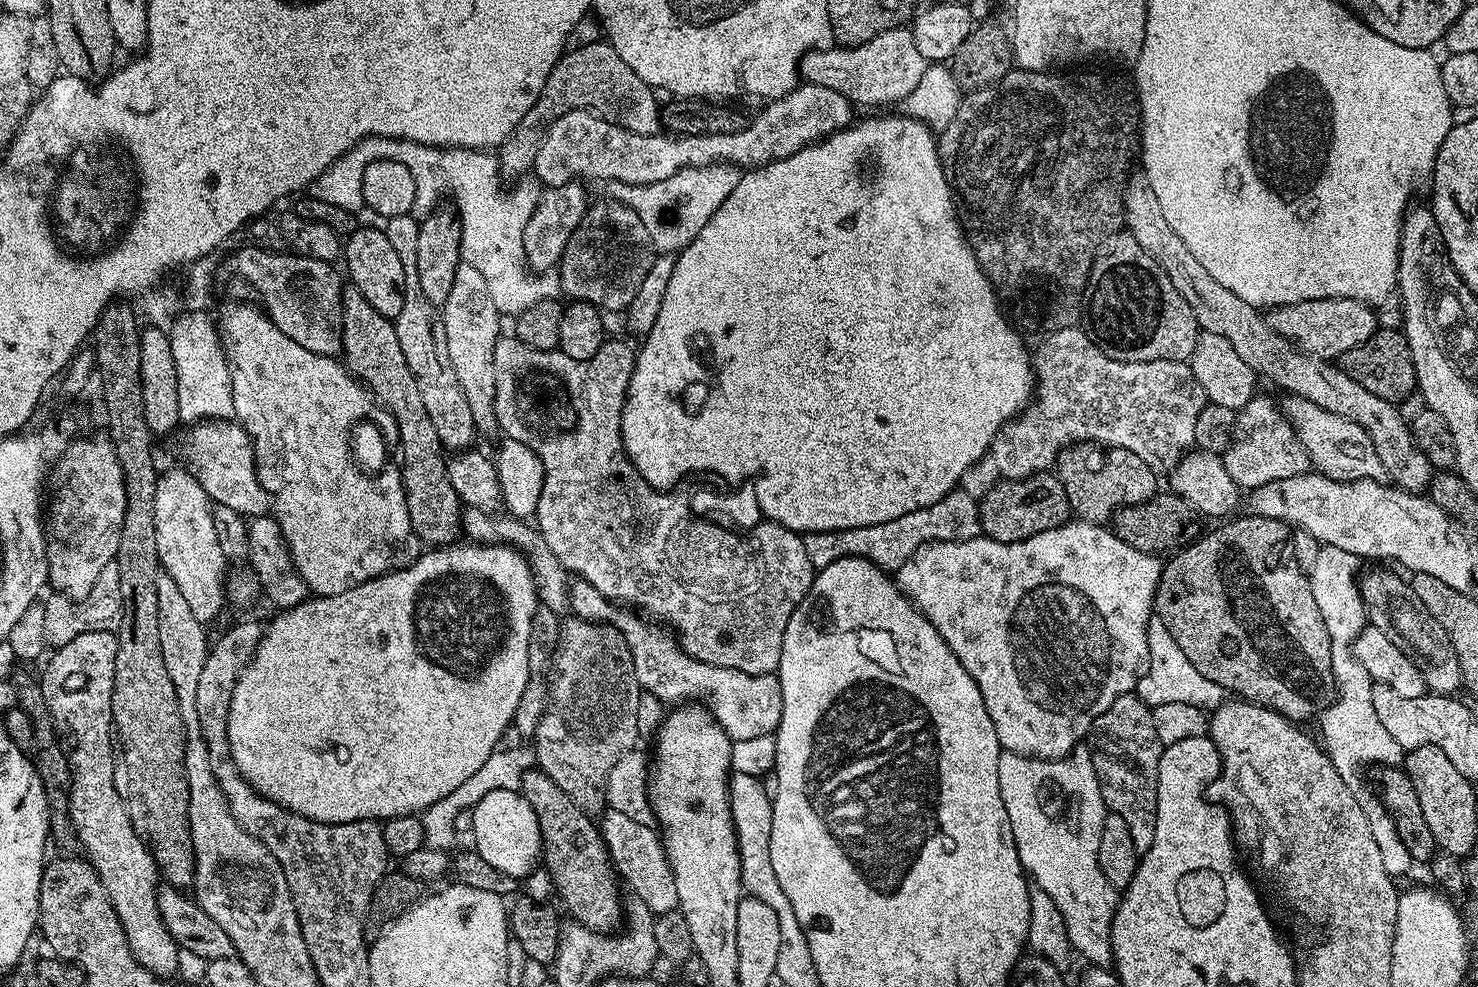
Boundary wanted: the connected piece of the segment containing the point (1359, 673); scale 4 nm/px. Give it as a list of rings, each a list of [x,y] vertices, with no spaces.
[[[1332,649],[1332,669],[1336,680],[1337,699],[1330,708],[1322,712],[1318,718],[1322,732],[1322,744],[1331,760],[1331,764],[1338,771],[1339,777],[1346,782],[1347,789],[1354,795],[1354,800],[1362,809],[1366,822],[1370,825],[1370,832],[1381,851],[1382,866],[1394,878],[1406,873],[1413,867],[1414,861],[1410,852],[1402,843],[1398,830],[1394,827],[1394,820],[1385,809],[1379,796],[1363,779],[1364,766],[1399,767],[1405,758],[1406,750],[1392,739],[1387,733],[1386,726],[1375,713],[1373,686],[1374,681],[1364,666],[1356,663],[1351,649]]]

